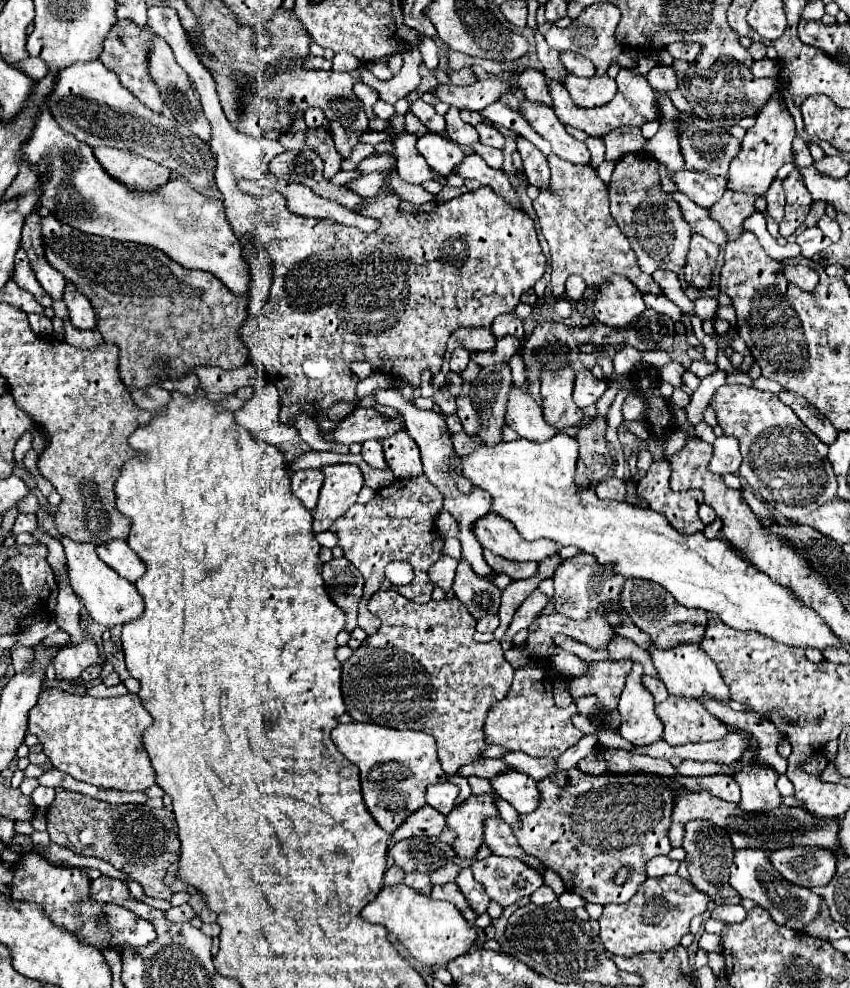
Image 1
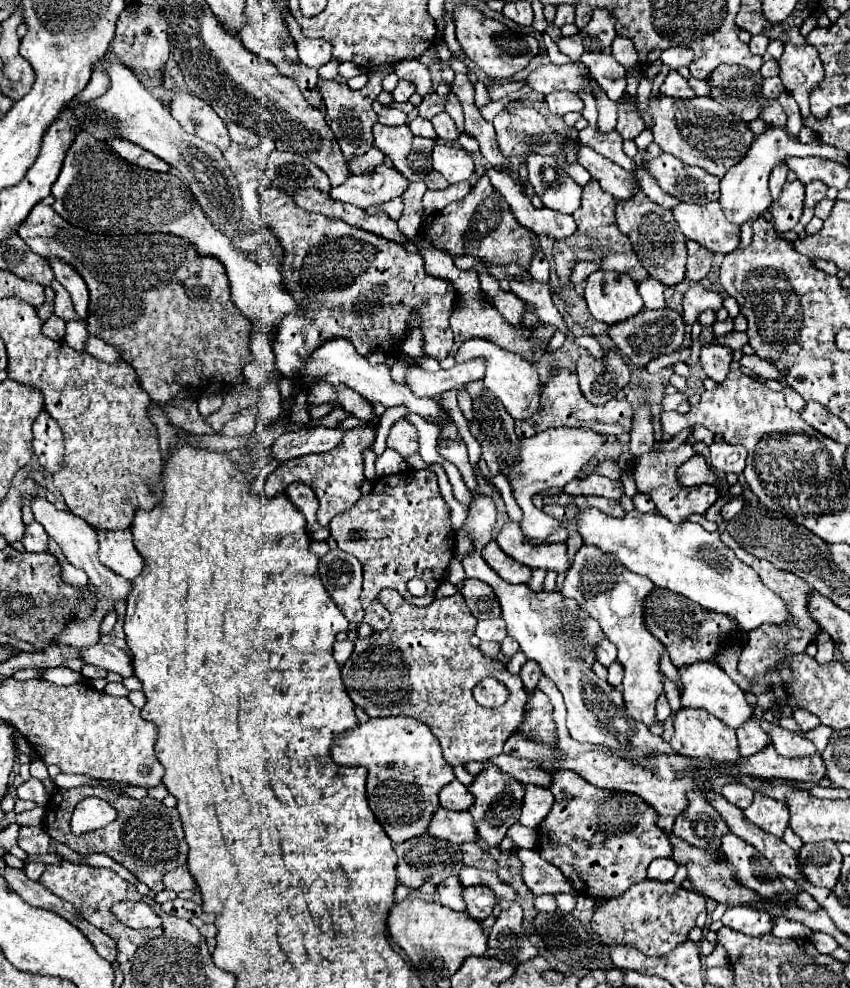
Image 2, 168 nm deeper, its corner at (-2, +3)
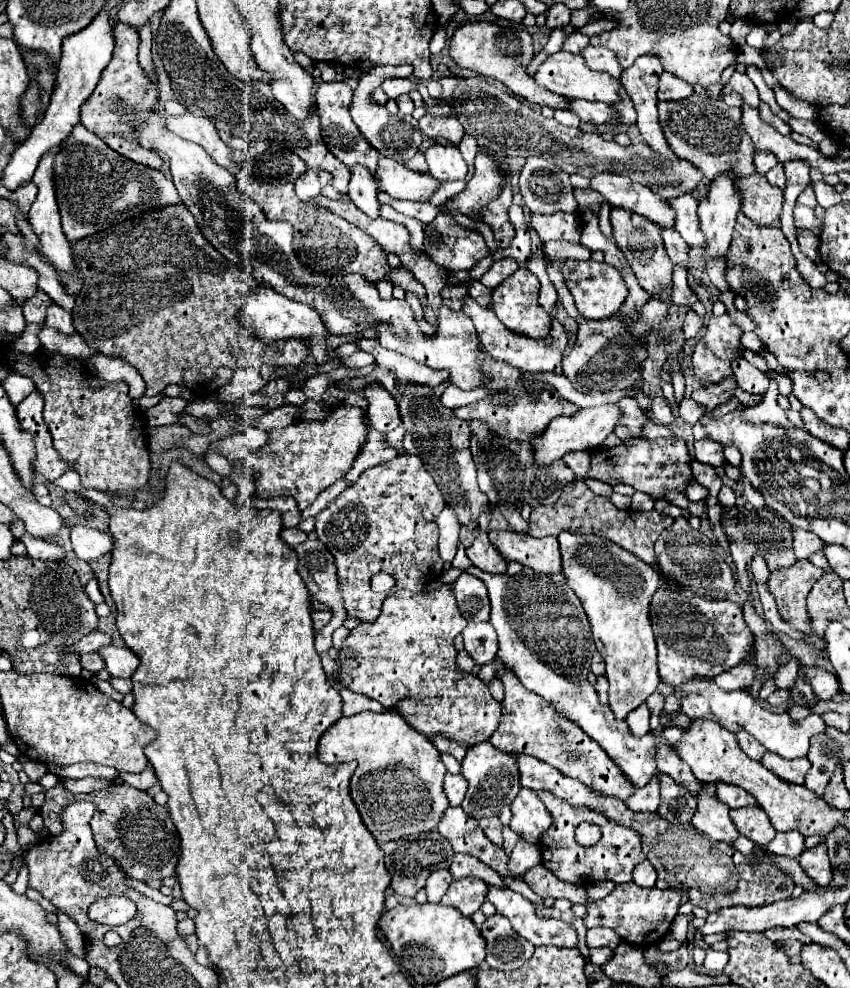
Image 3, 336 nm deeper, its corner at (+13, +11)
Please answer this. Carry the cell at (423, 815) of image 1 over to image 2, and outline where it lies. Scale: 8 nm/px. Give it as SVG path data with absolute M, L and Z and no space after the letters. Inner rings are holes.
M443 807L435 809L427 833L437 839L447 839L451 843L475 841L475 825L473 817L467 811L447 811Z

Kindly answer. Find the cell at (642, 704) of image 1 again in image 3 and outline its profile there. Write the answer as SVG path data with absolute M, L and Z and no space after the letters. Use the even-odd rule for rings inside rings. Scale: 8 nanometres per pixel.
M562 531L558 541L562 551L562 573L568 579L566 583L580 597L592 625L596 649L606 661L610 709L618 719L626 719L626 715L640 707L660 683L656 641L650 627L650 601L658 589L660 575L650 565L604 537Z

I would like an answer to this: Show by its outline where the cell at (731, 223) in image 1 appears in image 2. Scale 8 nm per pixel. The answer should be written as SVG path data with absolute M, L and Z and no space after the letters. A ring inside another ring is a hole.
M711 201L707 205L679 203L673 207L673 213L685 237L715 253L731 253L741 243L741 227L725 219L719 201Z

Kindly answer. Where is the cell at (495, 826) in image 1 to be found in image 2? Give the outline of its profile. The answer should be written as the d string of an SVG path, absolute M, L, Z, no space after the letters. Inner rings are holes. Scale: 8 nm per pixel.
M517 849L517 857L525 867L523 881L533 891L533 895L573 891L567 877L563 877L563 873L555 865L541 859L541 855L535 849Z

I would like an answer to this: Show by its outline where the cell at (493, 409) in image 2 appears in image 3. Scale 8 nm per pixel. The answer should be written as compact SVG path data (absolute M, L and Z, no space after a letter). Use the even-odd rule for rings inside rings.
M468 421L472 425L472 457L478 469L480 489L488 495L494 507L506 517L510 527L518 533L528 531L528 523L522 519L520 511L524 505L552 505L560 499L562 489L576 479L572 469L564 465L562 459L550 465L536 465L534 449L530 443L512 443L488 433L488 429L480 421Z

